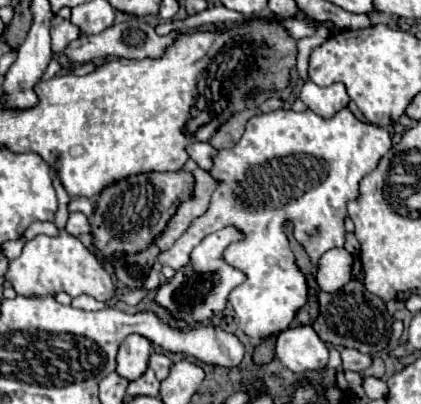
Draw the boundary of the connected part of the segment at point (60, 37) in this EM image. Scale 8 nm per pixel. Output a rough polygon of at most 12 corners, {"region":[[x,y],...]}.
{"region":[[60,16],[52,18],[52,52],[60,54],[62,68],[70,62],[62,56],[70,40],[80,38],[80,30]]}

